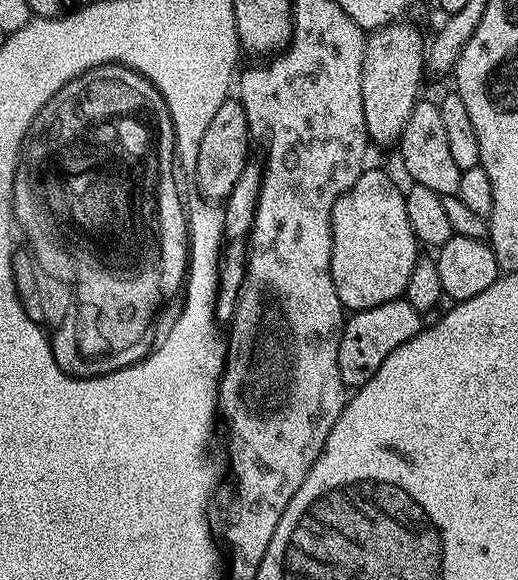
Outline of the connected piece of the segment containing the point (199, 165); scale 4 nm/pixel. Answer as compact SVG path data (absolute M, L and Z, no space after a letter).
M238 100L220 104L220 112L212 116L212 124L208 124L204 140L200 140L198 159L192 163L192 170L198 173L198 190L203 199L218 204L230 195L232 188L236 188L236 180L240 180L240 172L244 172L251 161L250 145L252 139L245 105Z

